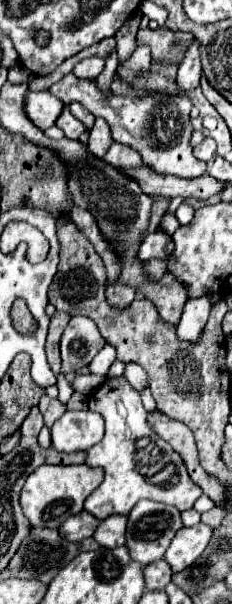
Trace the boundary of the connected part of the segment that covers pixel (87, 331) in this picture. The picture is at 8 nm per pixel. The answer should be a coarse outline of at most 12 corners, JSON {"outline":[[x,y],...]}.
{"outline":[[87,316],[61,336],[61,376],[85,368],[105,340]]}

